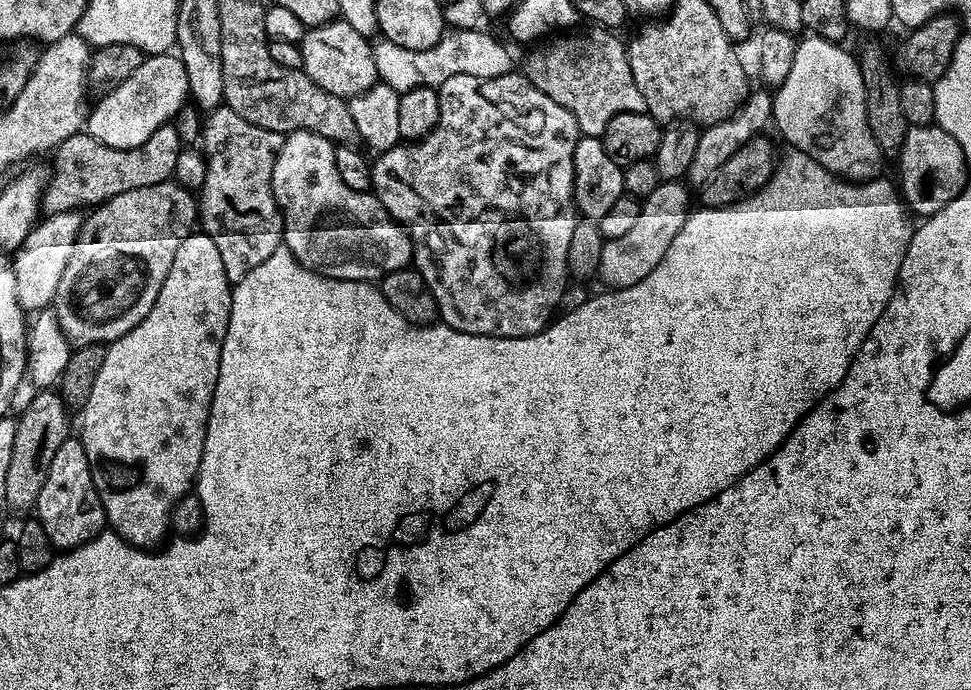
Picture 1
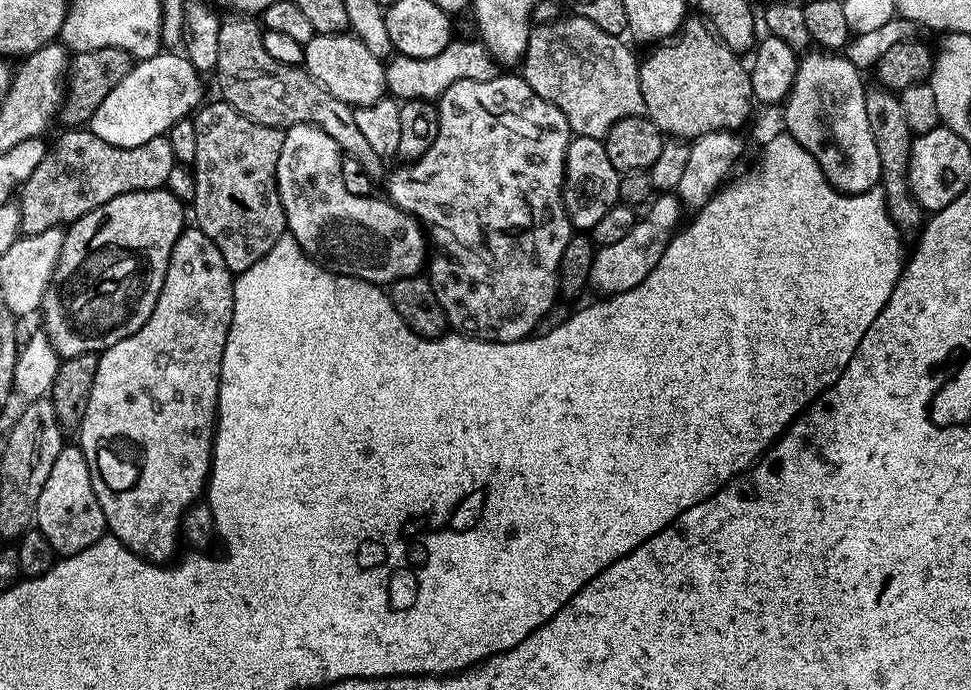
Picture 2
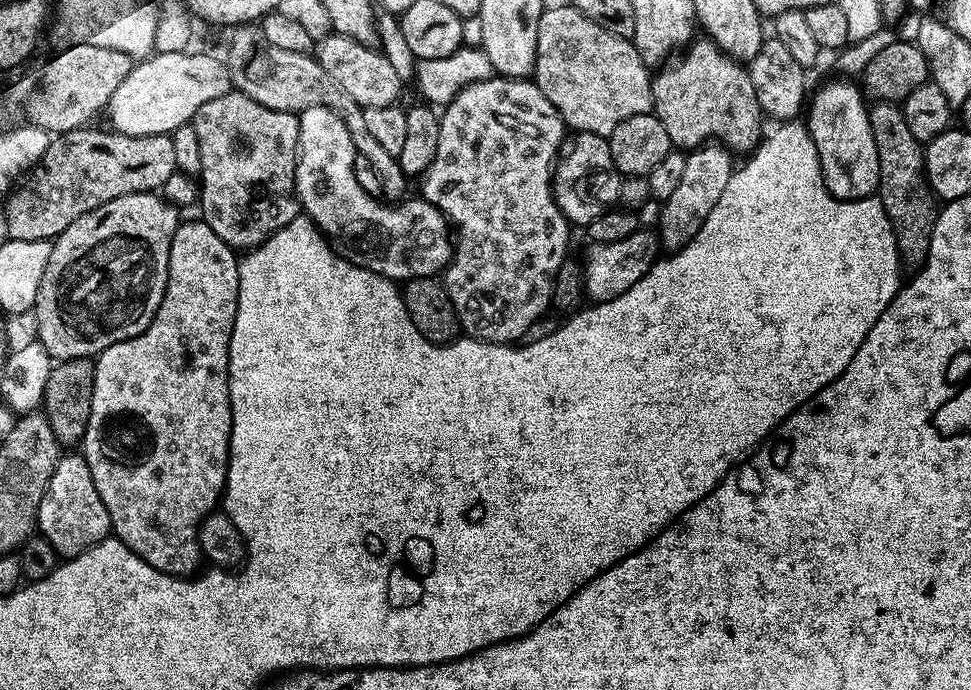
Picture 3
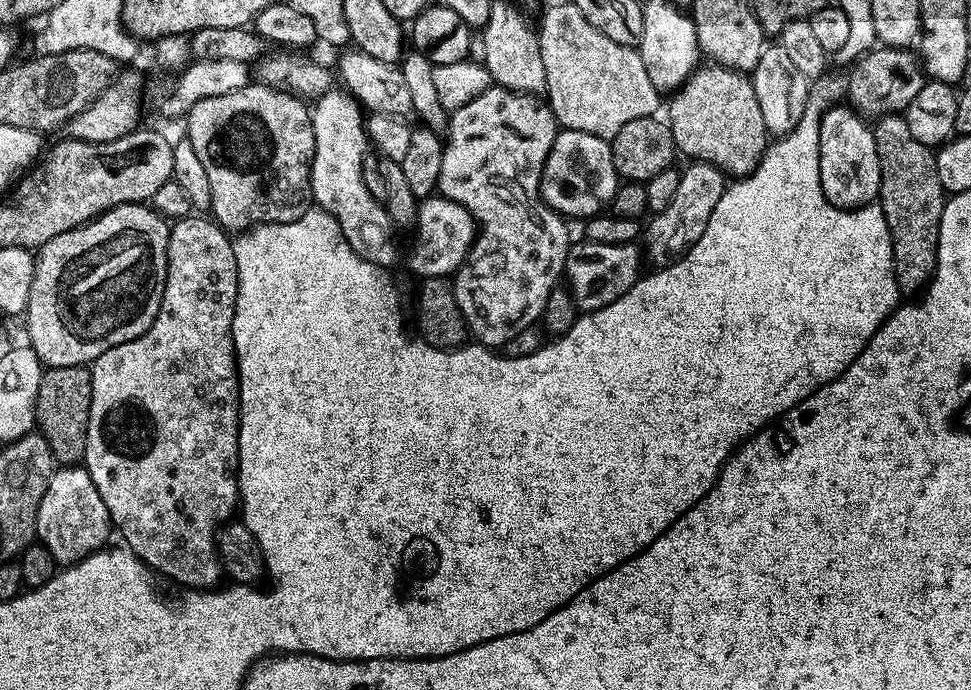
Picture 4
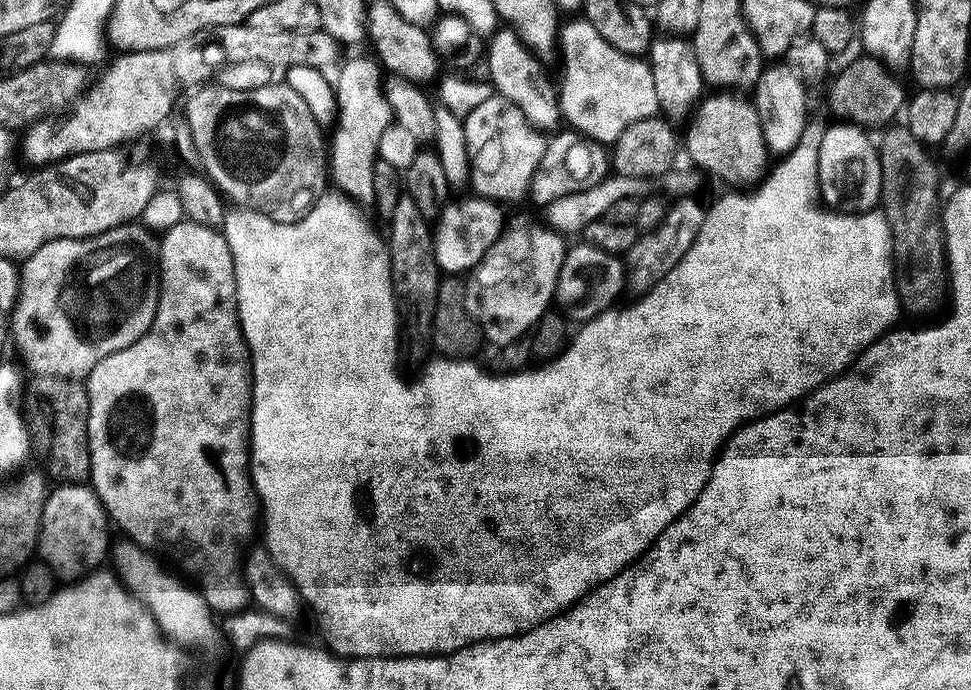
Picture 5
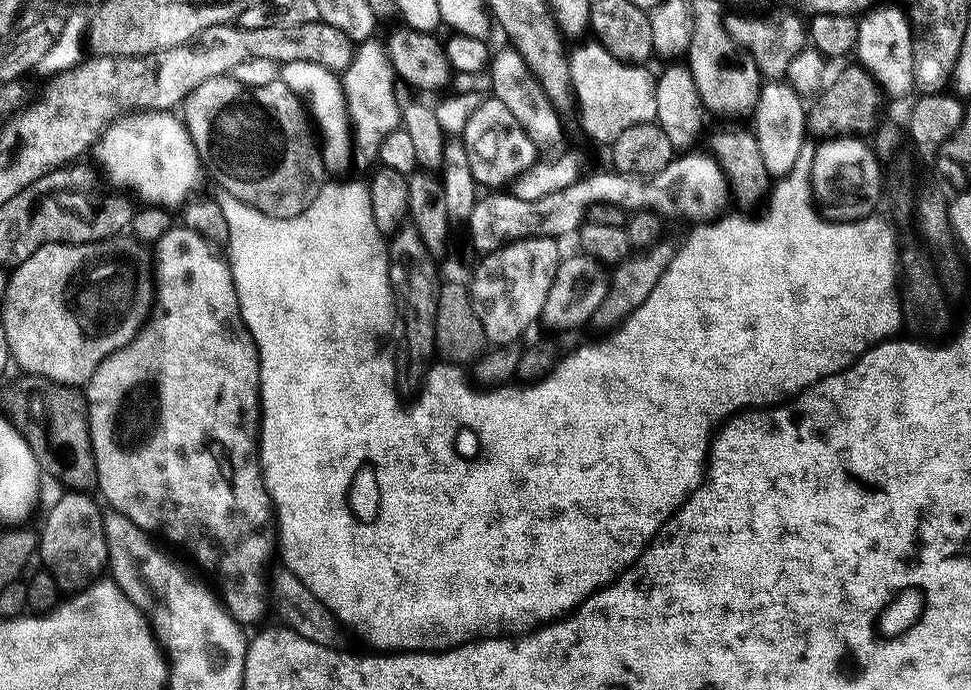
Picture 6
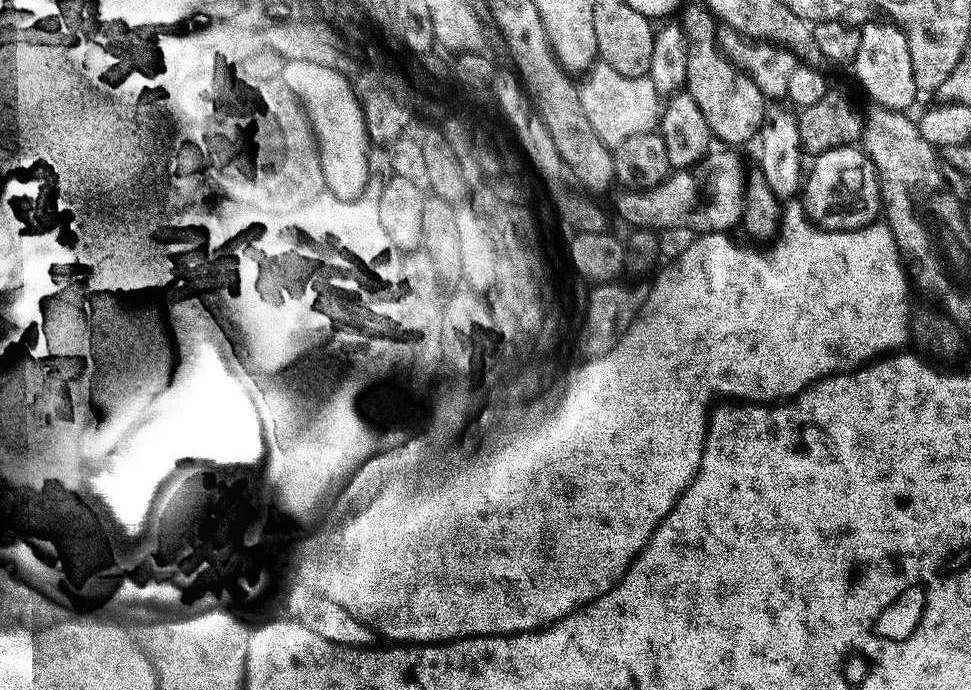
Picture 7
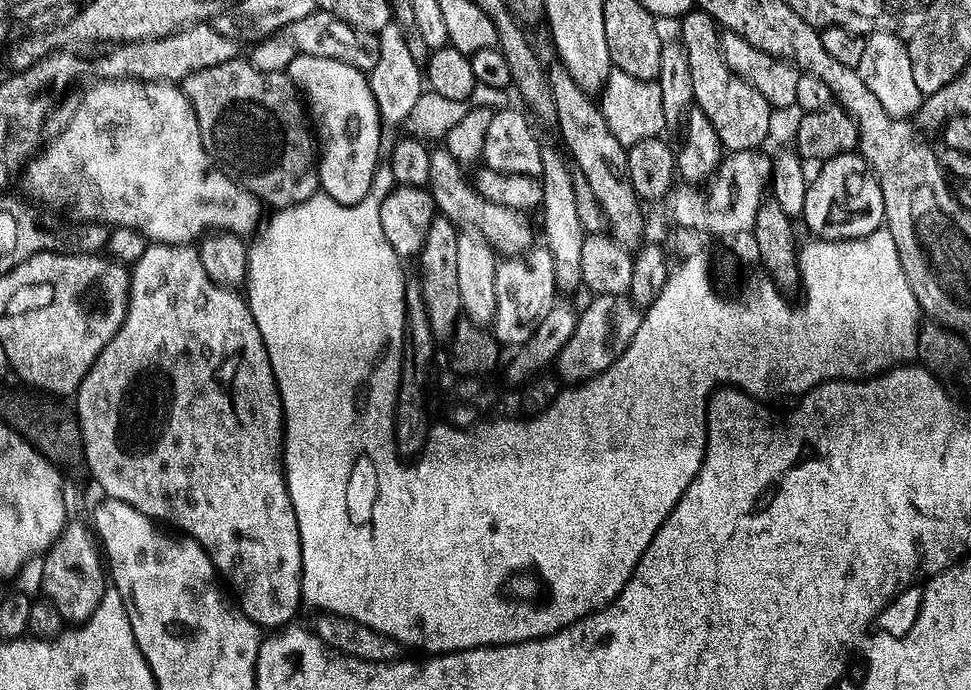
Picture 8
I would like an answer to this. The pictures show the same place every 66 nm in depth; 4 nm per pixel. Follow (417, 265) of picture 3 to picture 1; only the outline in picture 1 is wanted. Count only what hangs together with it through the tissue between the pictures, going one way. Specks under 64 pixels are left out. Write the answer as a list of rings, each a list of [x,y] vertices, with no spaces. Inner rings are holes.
[[[297,131],[284,136],[284,144],[274,162],[272,193],[284,217],[283,243],[303,268],[319,276],[335,280],[379,281],[386,274],[409,267],[414,256],[412,237],[399,220],[392,219],[382,202],[371,191],[351,189],[340,177],[335,162],[336,148],[333,141],[318,133]]]

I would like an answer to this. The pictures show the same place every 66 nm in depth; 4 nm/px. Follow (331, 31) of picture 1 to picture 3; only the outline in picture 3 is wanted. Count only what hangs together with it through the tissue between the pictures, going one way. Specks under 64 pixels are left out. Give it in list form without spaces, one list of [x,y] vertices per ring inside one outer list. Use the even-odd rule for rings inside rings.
[[[329,34],[319,41],[318,59],[323,69],[343,87],[345,94],[361,108],[391,108],[400,96],[402,81],[390,66],[383,51],[367,48],[350,36]]]

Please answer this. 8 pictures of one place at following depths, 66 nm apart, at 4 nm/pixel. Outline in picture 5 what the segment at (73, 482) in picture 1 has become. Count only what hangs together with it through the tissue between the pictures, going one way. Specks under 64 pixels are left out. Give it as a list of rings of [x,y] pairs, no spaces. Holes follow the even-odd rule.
[[[64,482],[61,485],[61,488],[53,487],[44,501],[38,556],[43,563],[51,566],[61,581],[75,582],[104,564],[110,521],[103,502],[87,483]]]

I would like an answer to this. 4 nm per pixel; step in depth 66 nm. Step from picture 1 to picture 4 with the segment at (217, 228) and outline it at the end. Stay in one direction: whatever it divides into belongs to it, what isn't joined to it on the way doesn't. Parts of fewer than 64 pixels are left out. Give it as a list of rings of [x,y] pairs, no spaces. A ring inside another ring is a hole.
[[[249,82],[242,89],[234,89],[233,92],[220,96],[214,100],[211,105],[212,121],[209,122],[208,128],[212,132],[200,132],[197,136],[191,137],[194,151],[198,154],[199,161],[202,162],[203,169],[210,182],[210,190],[212,191],[211,215],[215,217],[221,228],[225,230],[233,230],[239,224],[244,224],[247,220],[256,220],[252,222],[263,222],[266,224],[288,224],[291,220],[296,220],[299,216],[303,216],[310,208],[310,193],[312,191],[312,159],[316,153],[316,139],[314,138],[314,130],[312,129],[312,112],[309,105],[305,103],[297,95],[287,90],[279,90],[275,92],[275,87],[269,86],[264,82]]]

